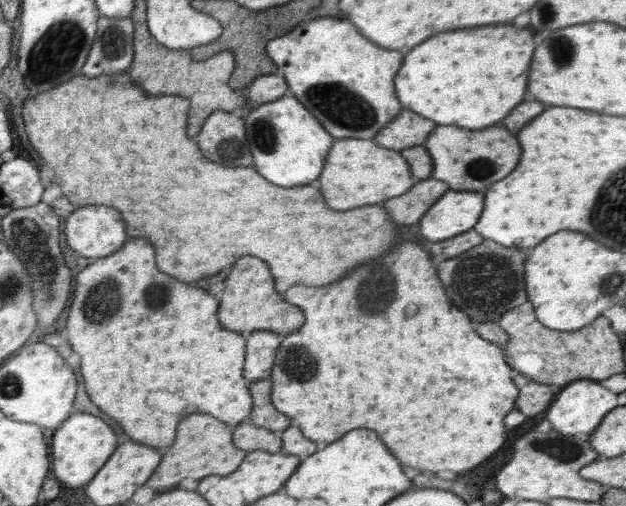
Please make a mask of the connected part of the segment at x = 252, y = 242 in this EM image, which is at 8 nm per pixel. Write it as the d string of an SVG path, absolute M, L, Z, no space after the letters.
M129 70L119 75L101 75L99 79L77 75L71 83L55 87L55 91L45 91L35 99L27 99L23 119L33 147L53 169L55 183L63 189L63 195L81 207L111 205L123 211L127 235L131 235L131 239L147 237L155 245L157 267L163 273L189 283L219 273L243 255L253 255L267 261L275 277L276 292L285 293L293 285L321 287L339 281L357 265L377 259L391 251L395 243L401 243L397 225L379 205L333 211L325 205L315 185L275 187L251 167L231 169L207 161L187 137L189 100L177 95L147 99L133 81Z

